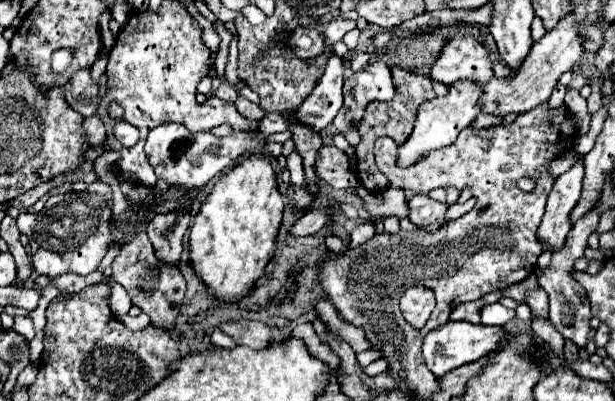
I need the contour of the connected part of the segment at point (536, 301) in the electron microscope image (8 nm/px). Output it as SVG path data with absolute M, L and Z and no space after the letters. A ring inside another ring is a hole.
M540 287L536 291L530 291L526 295L524 303L528 303L532 307L534 317L548 317L548 295L544 295L544 291Z

